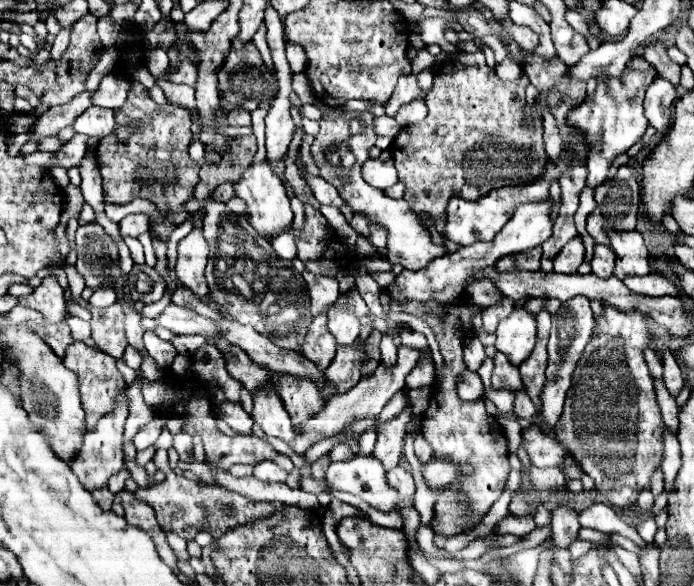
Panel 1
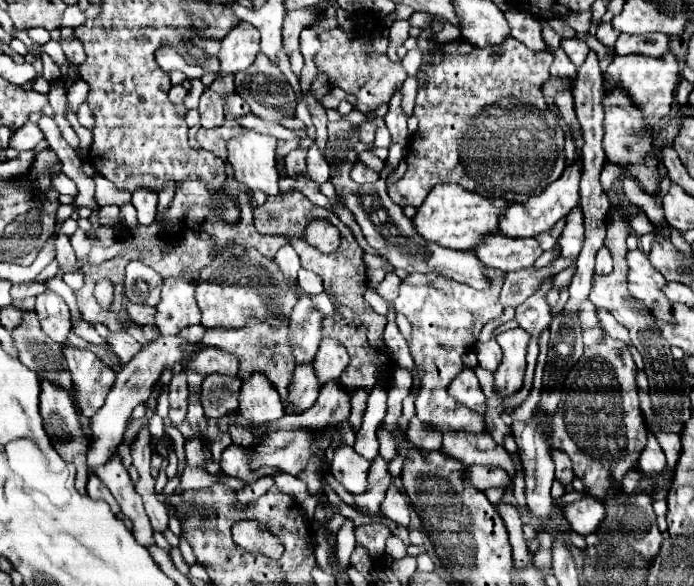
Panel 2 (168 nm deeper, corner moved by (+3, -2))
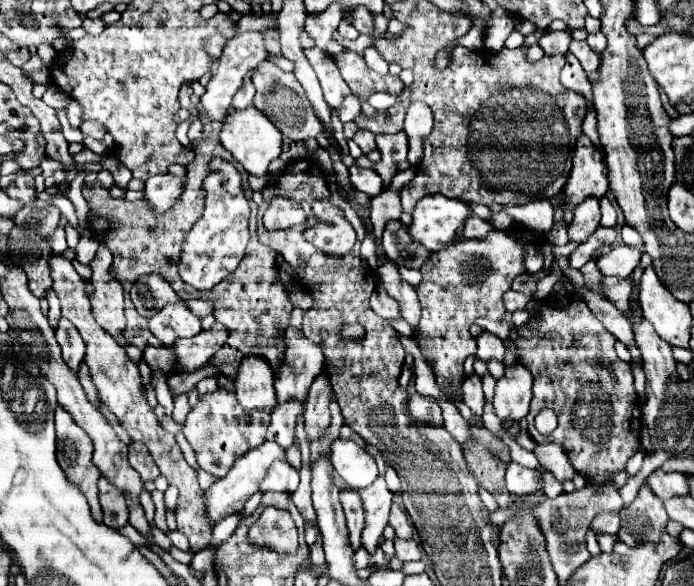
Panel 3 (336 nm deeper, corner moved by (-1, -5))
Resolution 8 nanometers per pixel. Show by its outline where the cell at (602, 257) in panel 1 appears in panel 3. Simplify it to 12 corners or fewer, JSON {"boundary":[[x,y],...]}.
{"boundary":[[615,245],[597,259],[603,275],[629,277],[641,249]]}

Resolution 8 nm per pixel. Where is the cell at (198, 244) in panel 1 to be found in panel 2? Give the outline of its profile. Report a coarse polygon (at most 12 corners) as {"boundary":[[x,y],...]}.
{"boundary":[[189,272],[167,278],[155,324],[177,334],[199,324],[195,282]]}

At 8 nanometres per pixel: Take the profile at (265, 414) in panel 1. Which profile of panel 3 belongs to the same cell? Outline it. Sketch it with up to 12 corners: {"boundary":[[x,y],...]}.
{"boundary":[[247,355],[235,377],[245,411],[277,407],[275,373],[261,355]]}

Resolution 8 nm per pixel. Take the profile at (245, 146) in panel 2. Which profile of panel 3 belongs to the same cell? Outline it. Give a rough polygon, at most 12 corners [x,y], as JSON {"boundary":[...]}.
{"boundary":[[255,107],[233,109],[221,145],[255,177],[267,177],[281,147],[277,127]]}

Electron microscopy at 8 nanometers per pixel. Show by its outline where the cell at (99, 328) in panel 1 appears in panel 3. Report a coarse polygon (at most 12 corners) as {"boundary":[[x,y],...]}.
{"boundary":[[147,347],[143,357],[149,367],[173,369],[173,351]]}

